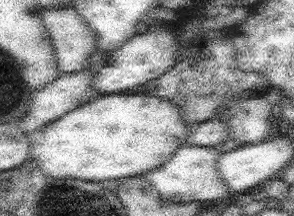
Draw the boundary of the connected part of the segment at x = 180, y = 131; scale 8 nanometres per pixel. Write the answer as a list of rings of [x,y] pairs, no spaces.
[[[151,92],[147,95],[100,95],[94,102],[90,101],[68,112],[47,126],[41,141],[34,145],[30,143],[30,161],[38,161],[42,171],[51,178],[106,181],[127,179],[158,169],[168,162],[180,147],[188,143],[188,136],[198,124],[188,125],[176,103],[157,97]]]

